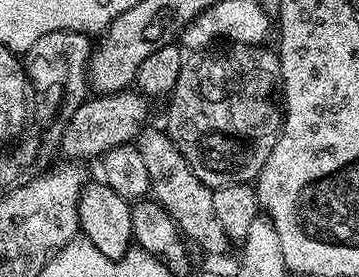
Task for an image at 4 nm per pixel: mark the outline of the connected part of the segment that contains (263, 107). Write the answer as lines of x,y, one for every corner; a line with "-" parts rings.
229,46
226,52
217,52
214,56
205,56
209,54
193,54
193,56
182,63
179,70
179,82
175,86
175,90
168,97
169,117
166,118
164,127
169,133
171,142
175,142
175,146
179,150
179,154
183,154
183,158
187,158
187,162
191,166
191,170
199,178
199,182
203,182
208,188
222,188
223,186
231,186
232,184
248,184
256,181
257,175
263,170
263,166
267,162
267,158
271,154
271,150
277,141
277,135
281,133
283,123
283,108
279,103
279,77
281,74
281,60
278,58
276,51
270,50
265,46

